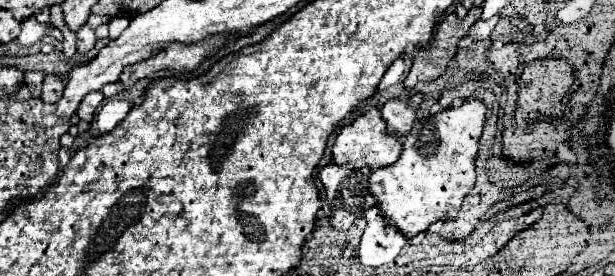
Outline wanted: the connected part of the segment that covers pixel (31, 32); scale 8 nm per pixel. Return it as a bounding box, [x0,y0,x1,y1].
[18,16,64,46]

